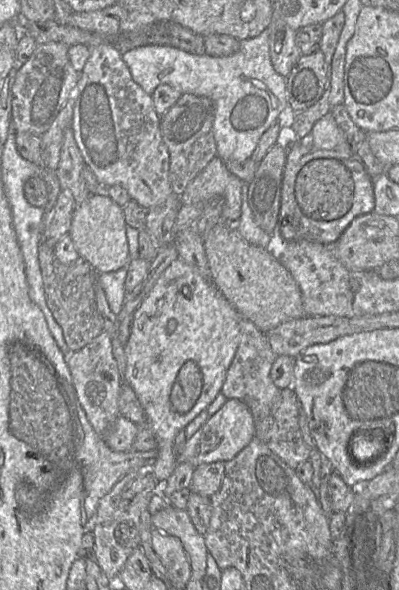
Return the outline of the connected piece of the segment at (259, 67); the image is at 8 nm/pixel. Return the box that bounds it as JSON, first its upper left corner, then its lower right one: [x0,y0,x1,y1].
[122,28,288,162]

